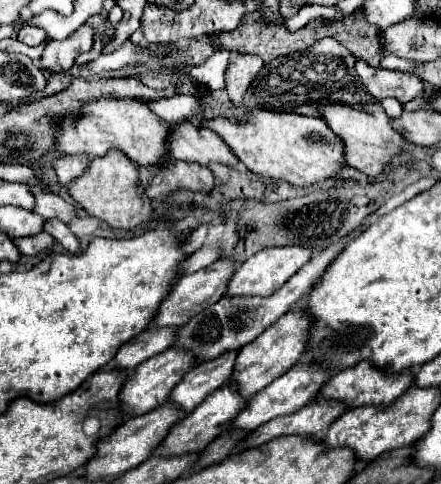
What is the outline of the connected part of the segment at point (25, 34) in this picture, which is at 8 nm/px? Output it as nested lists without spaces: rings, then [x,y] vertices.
[[[27,25],[27,27],[23,27],[23,29],[19,31],[17,39],[23,41],[23,43],[27,43],[27,45],[31,45],[31,47],[35,47],[35,45],[39,45],[39,43],[35,43],[35,41],[47,41],[47,33],[45,33],[45,29],[41,29],[41,27]]]

